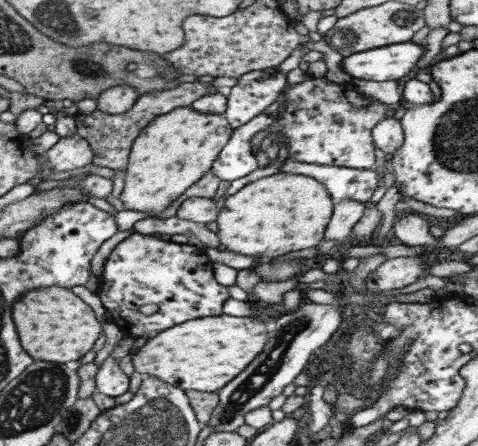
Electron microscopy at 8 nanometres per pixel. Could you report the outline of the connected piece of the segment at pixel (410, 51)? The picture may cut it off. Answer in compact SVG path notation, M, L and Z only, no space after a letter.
M407 40L399 44L354 52L341 59L339 68L345 74L349 74L353 81L356 79L373 82L395 81L415 66L423 50L425 49L420 44Z

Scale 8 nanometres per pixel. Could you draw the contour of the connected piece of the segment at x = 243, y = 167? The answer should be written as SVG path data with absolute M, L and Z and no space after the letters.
M279 93L263 113L240 127L232 129L231 136L221 148L221 152L217 154L210 171L219 180L231 182L231 180L241 178L258 168L254 153L251 152L249 140L255 132L267 128L279 114L282 114L285 106L285 96L283 93Z

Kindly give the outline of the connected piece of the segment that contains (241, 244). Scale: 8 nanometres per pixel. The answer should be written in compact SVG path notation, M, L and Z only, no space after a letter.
M274 173L244 185L224 199L217 213L217 238L224 250L267 259L315 246L323 238L333 202L323 184L309 176Z

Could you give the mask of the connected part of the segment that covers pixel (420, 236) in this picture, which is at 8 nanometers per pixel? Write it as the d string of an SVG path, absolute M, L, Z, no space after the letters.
M414 212L394 221L391 233L405 246L441 247L441 243L429 233L427 222Z

